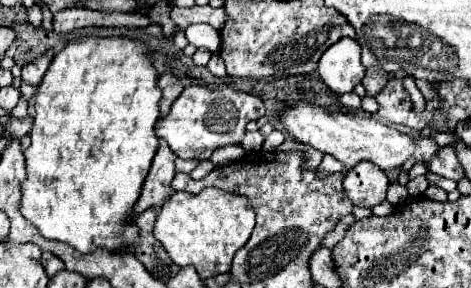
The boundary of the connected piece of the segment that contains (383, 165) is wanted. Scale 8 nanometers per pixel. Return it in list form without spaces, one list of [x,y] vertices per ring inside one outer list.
[[[305,102],[285,106],[285,110],[281,112],[281,118],[283,118],[285,130],[289,130],[293,138],[313,146],[315,150],[321,150],[323,154],[335,156],[337,160],[341,160],[345,164],[347,170],[357,166],[359,162],[373,162],[381,170],[387,172],[391,168],[403,166],[411,158],[415,160],[415,164],[421,164],[421,162],[429,164],[441,148],[433,136],[413,138],[413,136],[403,134],[377,120],[361,118],[361,116],[353,116],[353,114],[341,114],[341,112],[329,112],[321,106],[305,104]]]

